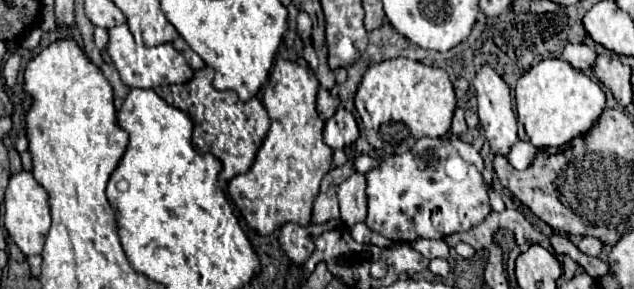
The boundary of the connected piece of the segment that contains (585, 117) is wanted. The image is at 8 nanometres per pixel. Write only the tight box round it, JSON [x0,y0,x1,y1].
[514,58,606,148]

